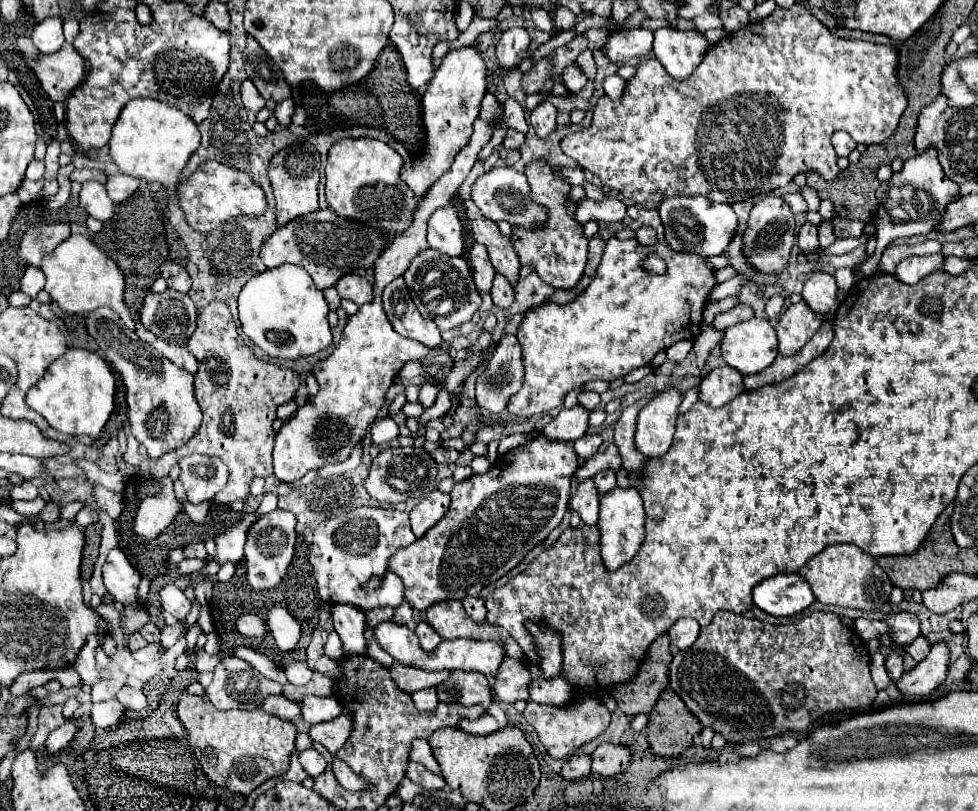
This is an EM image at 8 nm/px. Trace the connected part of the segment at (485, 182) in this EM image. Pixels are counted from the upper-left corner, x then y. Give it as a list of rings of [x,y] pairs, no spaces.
[[[512,167],[490,169],[482,177],[478,177],[472,185],[472,201],[492,221],[504,219],[512,225],[542,225],[542,221],[546,221],[546,211],[530,201],[530,187],[524,173],[518,173]]]

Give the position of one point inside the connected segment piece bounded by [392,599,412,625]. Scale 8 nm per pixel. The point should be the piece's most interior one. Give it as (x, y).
(404, 613)

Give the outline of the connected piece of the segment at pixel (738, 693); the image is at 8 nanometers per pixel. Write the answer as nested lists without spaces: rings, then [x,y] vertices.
[[[718,611],[710,625],[700,629],[698,641],[674,655],[670,667],[670,687],[704,727],[722,733],[732,745],[772,737],[784,731],[804,731],[822,715],[842,709],[868,709],[878,689],[868,671],[868,649],[860,635],[838,619],[836,613],[816,611],[790,625],[770,625],[730,611]]]

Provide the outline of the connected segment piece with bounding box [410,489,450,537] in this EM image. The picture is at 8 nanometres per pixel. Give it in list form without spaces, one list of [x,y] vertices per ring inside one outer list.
[[[432,491],[426,499],[422,499],[412,511],[410,511],[410,521],[412,521],[412,533],[416,537],[422,537],[430,527],[434,527],[448,511],[450,507],[450,497],[442,491]]]

